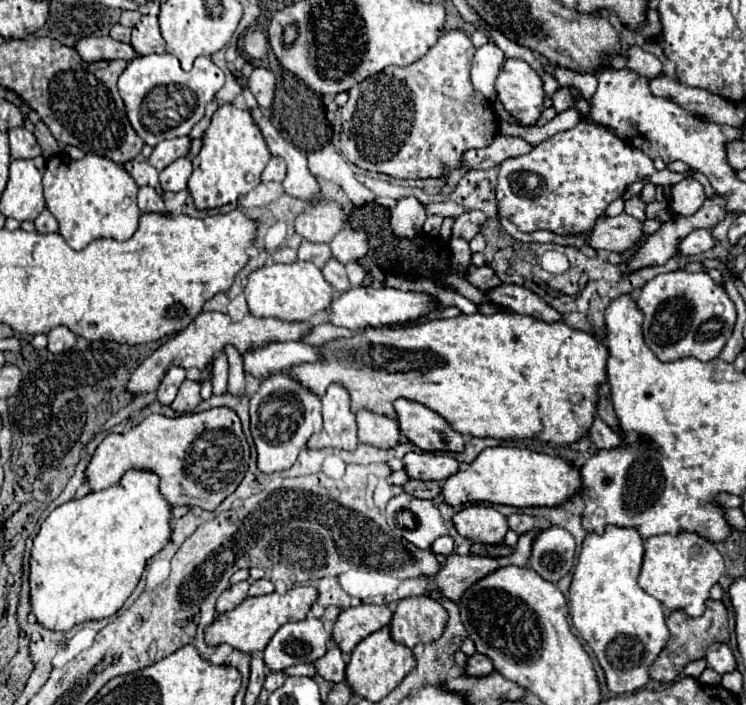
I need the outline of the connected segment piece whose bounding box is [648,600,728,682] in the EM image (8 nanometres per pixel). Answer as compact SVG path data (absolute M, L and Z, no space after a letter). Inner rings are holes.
M708 600L706 612L700 618L692 618L692 616L686 616L682 610L676 610L666 618L666 626L670 630L670 638L662 648L662 652L658 654L658 658L654 660L654 664L648 668L650 678L658 682L676 680L676 676L684 670L686 664L706 656L706 650L710 644L728 642L728 612L720 600Z

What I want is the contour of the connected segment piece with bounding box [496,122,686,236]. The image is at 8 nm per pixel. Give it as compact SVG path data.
M580 122L576 128L558 132L552 138L544 140L534 148L534 152L504 160L500 164L496 200L500 214L510 222L514 222L520 232L550 230L564 236L564 234L580 234L592 230L596 220L604 214L604 208L616 198L620 198L624 190L638 180L648 180L656 186L672 186L684 178L686 174L674 174L668 168L656 170L654 162L644 152L638 152L638 148L630 148L630 144L618 140L608 130Z

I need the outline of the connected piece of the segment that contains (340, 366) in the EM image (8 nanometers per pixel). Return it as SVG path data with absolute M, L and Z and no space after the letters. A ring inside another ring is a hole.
M498 312L492 316L482 316L482 314L460 314L456 318L446 318L446 320L432 320L422 326L410 326L410 328L396 328L396 330L386 330L386 328L368 328L366 332L354 336L354 338L342 338L336 342L328 342L322 348L326 348L326 364L300 364L298 368L290 368L290 374L306 384L314 394L324 396L326 388L330 382L340 382L342 386L348 388L350 398L352 398L352 412L358 412L360 408L370 408L376 414L384 414L388 418L394 418L394 408L392 402L396 398L408 398L414 402L420 402L428 406L430 410L438 412L456 432L460 434L472 434L476 438L496 438L496 440L508 440L508 438L536 438L542 442L552 442L552 444L572 444L580 440L582 436L588 434L590 424L596 418L596 404L598 404L598 390L606 382L606 358L608 350L606 346L590 332L570 328L566 322L542 322L532 316L522 316L514 312Z

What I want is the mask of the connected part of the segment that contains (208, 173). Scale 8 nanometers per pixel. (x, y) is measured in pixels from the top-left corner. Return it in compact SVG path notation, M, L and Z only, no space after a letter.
M220 106L212 116L212 124L204 134L204 146L192 160L192 174L188 178L188 192L194 198L196 210L220 208L224 204L236 202L240 196L248 194L260 184L260 174L270 160L270 150L258 132L248 110L238 110L236 106Z

